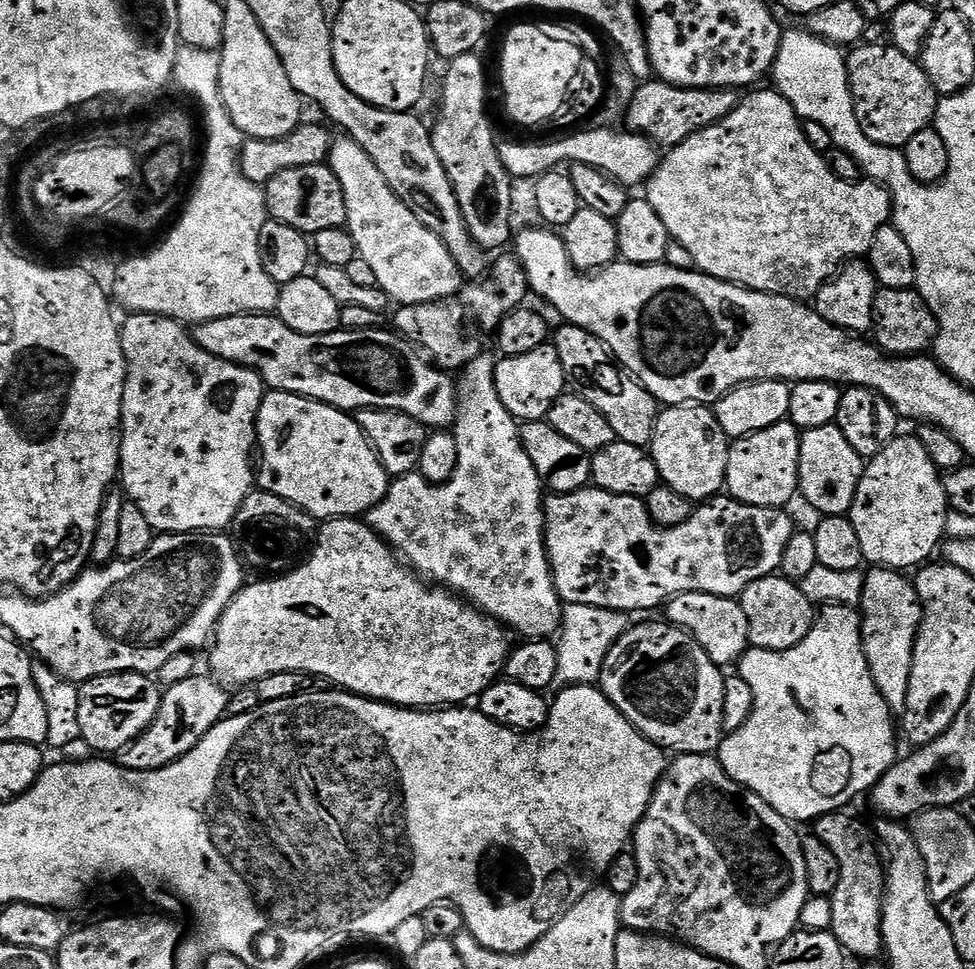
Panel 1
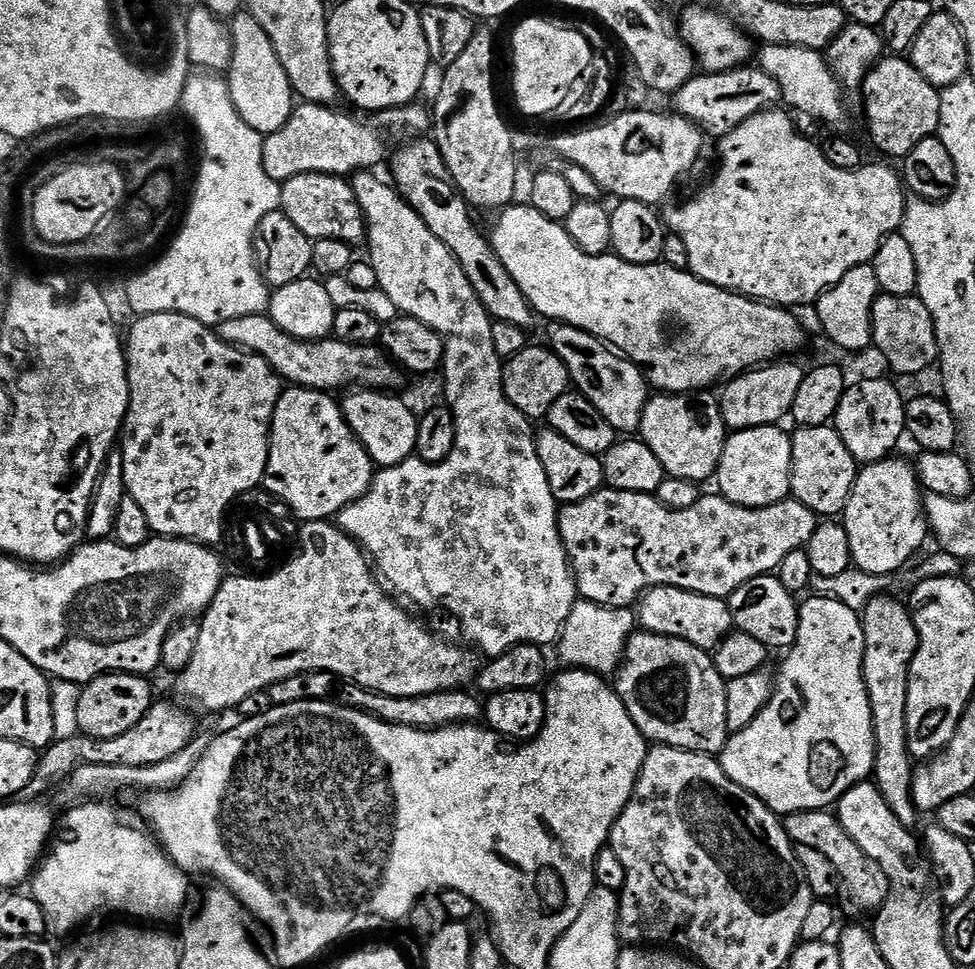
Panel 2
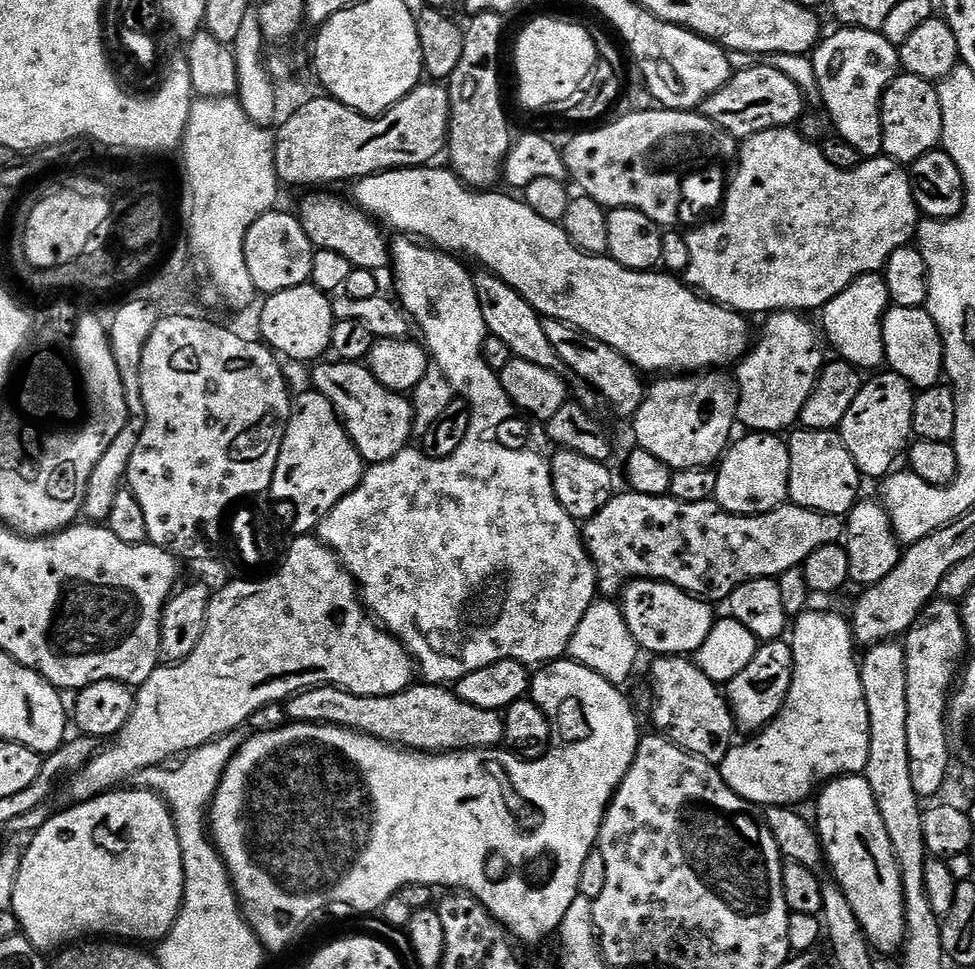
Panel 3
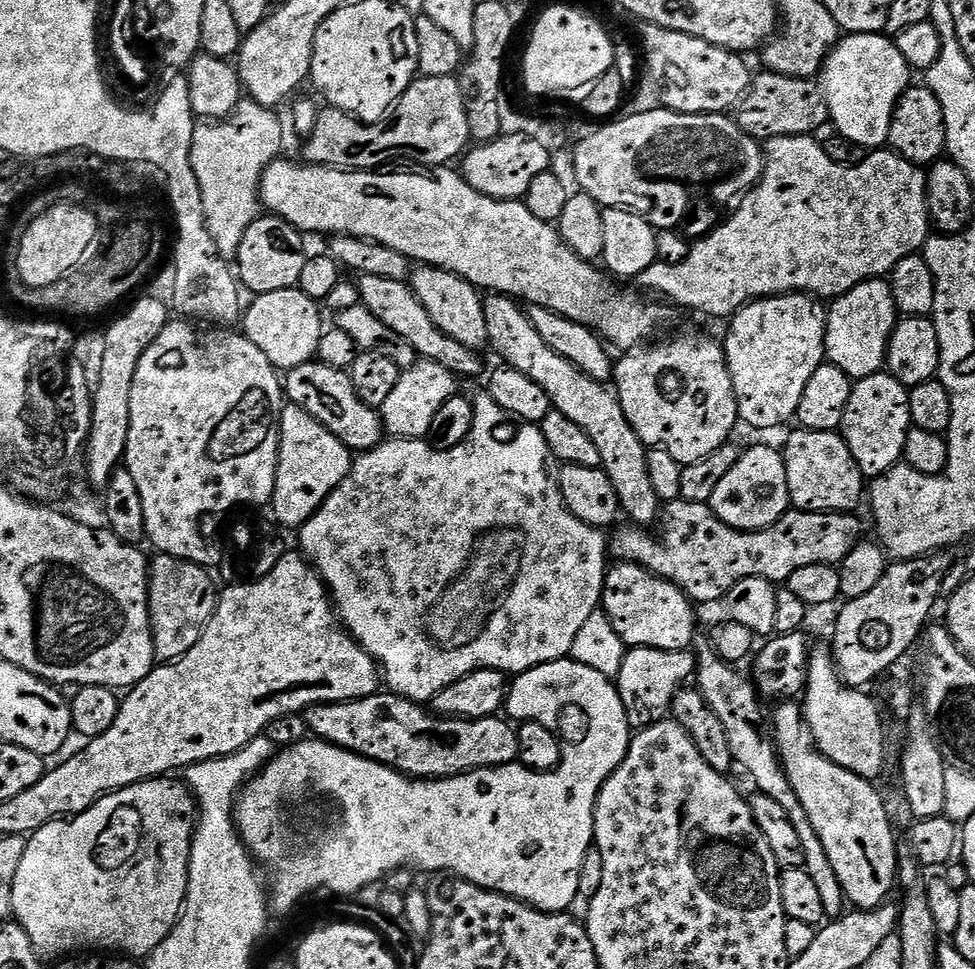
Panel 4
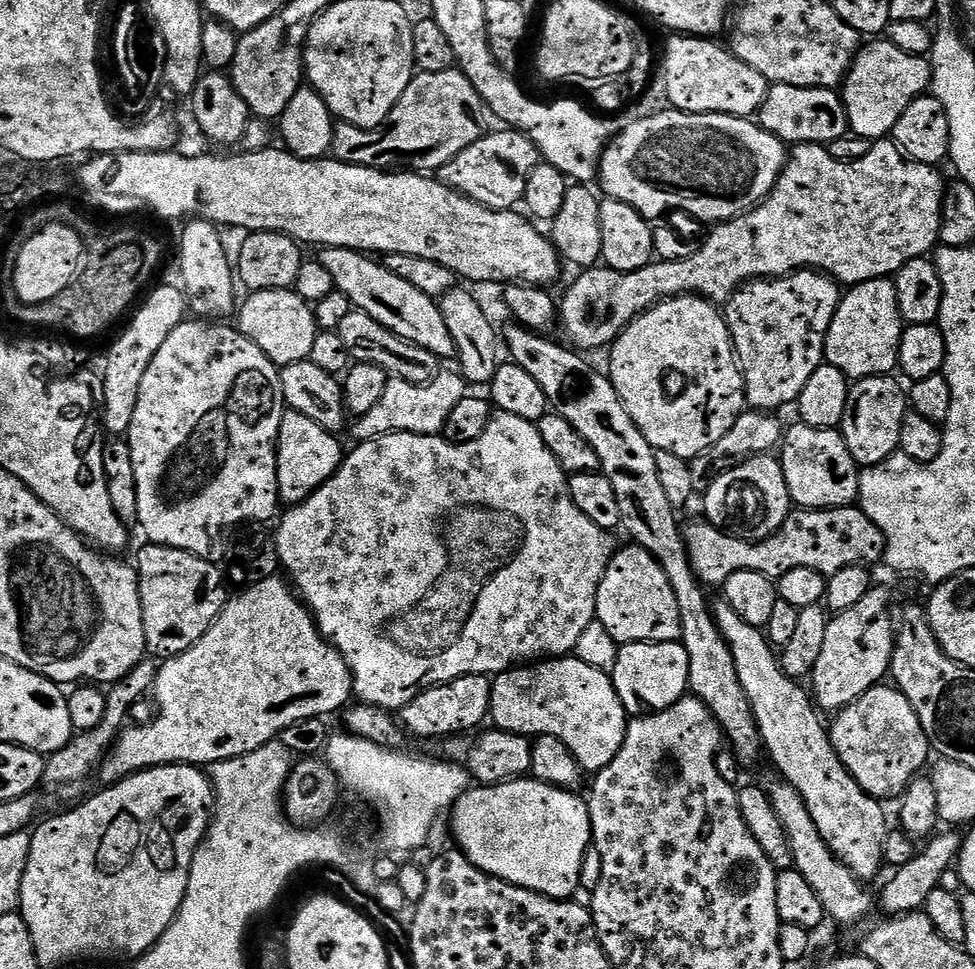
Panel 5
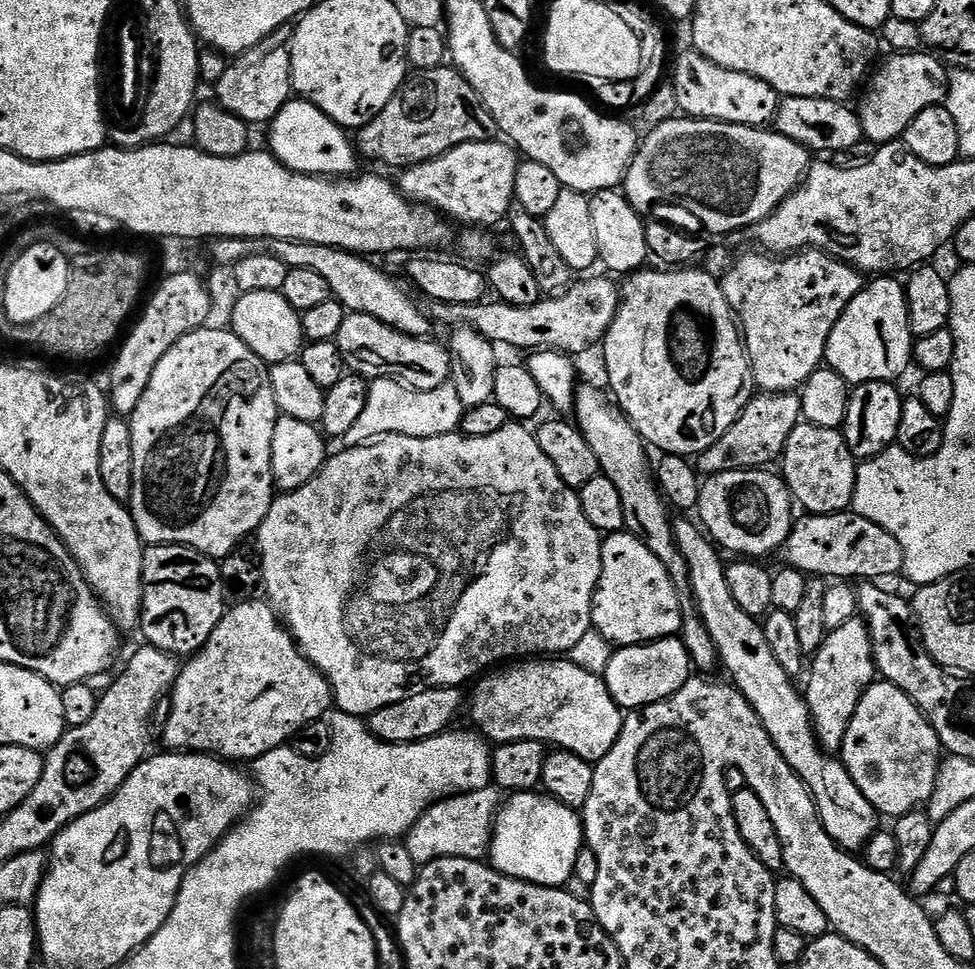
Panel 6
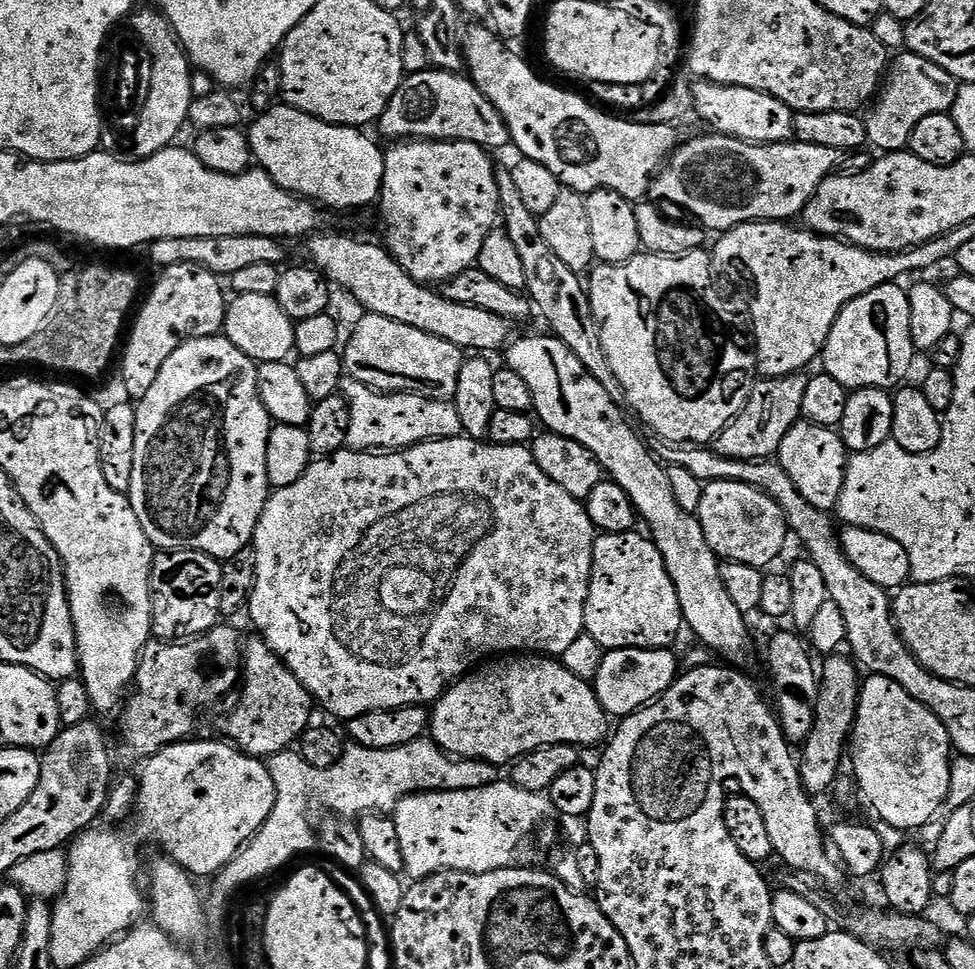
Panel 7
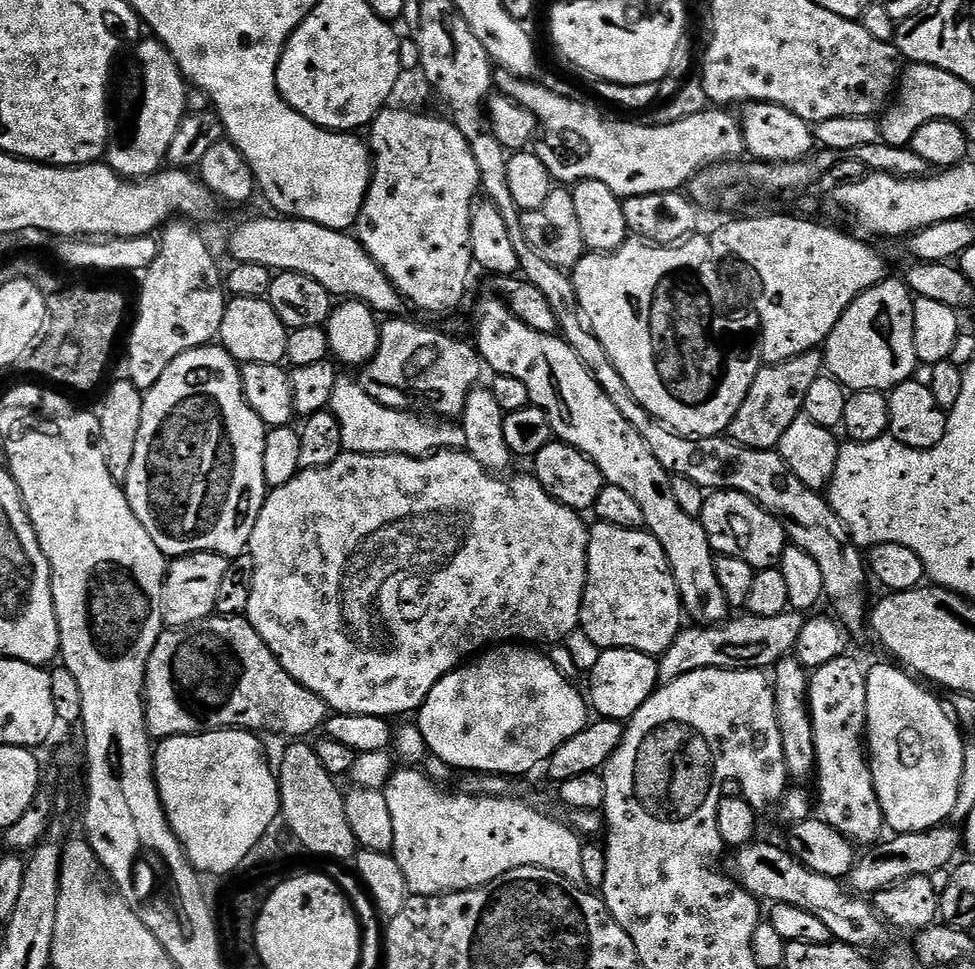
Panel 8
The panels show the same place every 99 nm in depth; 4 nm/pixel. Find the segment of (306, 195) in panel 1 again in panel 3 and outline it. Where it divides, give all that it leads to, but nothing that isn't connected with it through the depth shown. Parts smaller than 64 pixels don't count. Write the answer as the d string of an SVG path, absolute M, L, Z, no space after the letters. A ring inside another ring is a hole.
M320 190L313 192L316 193L301 202L298 211L302 230L306 230L306 238L310 238L313 248L334 250L334 254L342 254L342 258L346 258L353 268L383 273L383 268L385 271L390 264L390 240L384 237L385 229L364 209L357 208L355 203L348 201L347 204L336 196L323 196Z

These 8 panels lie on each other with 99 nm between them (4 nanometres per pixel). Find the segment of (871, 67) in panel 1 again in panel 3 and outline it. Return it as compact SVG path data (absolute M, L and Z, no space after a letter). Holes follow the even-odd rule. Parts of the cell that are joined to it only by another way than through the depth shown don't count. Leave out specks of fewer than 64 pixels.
M897 75L888 85L880 103L880 125L884 139L883 155L899 164L911 166L922 154L935 152L944 139L942 102L936 84L917 76Z

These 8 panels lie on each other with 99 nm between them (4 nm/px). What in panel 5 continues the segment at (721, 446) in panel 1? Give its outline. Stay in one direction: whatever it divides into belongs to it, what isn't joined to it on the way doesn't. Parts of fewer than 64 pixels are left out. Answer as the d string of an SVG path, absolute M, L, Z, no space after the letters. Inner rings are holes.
M673 296L661 304L655 304L649 312L637 316L620 336L610 345L612 357L608 360L606 375L614 390L626 406L626 414L642 430L646 442L656 450L678 454L678 458L689 461L702 454L745 411L744 375L740 373L740 361L732 349L732 339L724 313L711 300L702 296Z

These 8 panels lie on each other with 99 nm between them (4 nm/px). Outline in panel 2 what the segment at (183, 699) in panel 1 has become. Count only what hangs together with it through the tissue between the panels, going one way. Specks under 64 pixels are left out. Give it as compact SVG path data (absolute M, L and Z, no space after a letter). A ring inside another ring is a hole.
M153 703L148 713L138 722L138 726L126 730L126 734L118 734L118 738L99 740L81 734L49 744L39 757L31 782L24 788L23 799L32 802L37 798L44 798L40 796L46 795L51 788L58 787L63 780L71 781L74 770L81 764L145 768L158 766L158 762L166 762L166 758L174 758L174 754L186 750L186 746L191 744L197 735L195 722L188 717L184 709L179 708L182 707L179 703L176 704Z

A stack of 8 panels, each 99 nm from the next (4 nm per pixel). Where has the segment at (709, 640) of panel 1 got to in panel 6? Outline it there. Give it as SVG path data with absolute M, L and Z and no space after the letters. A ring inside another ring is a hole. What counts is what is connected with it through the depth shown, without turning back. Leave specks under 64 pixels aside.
M627 530L605 535L600 549L602 570L592 599L592 628L613 646L650 644L667 636L679 637L682 626L680 596L670 574L666 574L666 566Z

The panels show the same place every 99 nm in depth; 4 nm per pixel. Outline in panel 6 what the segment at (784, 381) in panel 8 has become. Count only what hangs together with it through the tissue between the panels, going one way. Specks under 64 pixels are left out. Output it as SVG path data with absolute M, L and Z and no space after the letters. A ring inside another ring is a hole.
M765 392L753 395L752 400L742 410L742 414L714 442L714 446L695 457L696 471L701 477L717 476L723 472L747 472L764 470L771 460L779 461L784 454L784 447L802 422L802 402L796 392Z

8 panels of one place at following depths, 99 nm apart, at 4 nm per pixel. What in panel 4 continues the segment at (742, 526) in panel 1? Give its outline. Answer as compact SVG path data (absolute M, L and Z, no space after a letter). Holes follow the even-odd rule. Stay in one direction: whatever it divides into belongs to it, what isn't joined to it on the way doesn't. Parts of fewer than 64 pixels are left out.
M679 499L671 501L663 509L664 544L643 527L617 527L610 536L610 552L617 556L617 561L637 564L670 581L697 605L712 604L715 600L723 601L730 589L742 582L742 578L757 576L773 582L787 582L790 574L802 570L802 566L839 566L846 554L861 543L858 517L851 512L790 510L774 526L757 532L743 532L726 526L708 504Z

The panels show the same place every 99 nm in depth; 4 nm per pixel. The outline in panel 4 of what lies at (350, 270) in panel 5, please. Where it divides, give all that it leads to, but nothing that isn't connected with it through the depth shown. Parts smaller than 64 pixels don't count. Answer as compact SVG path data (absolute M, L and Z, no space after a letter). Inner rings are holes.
M361 276L358 283L360 303L369 308L382 322L386 322L386 326L390 326L394 334L402 337L416 351L417 357L438 362L458 378L464 378L464 376L476 378L485 375L488 366L485 366L480 356L482 354L473 348L462 346L456 339L450 338L441 331L434 322L434 318L426 314L426 306L422 306L422 302L407 283L390 282L390 278L374 278L373 276Z

